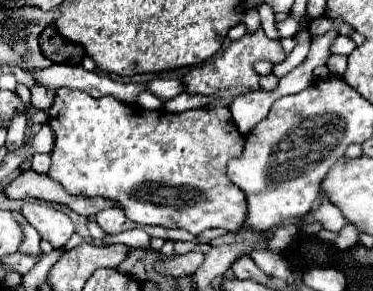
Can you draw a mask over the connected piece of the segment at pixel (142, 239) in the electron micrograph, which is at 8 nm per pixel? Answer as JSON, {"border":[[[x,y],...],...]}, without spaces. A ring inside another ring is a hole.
{"border":[[[133,229],[116,235],[107,235],[106,240],[102,240],[102,242],[104,242],[104,244],[122,243],[130,248],[143,247],[147,248],[148,251],[155,252],[149,249],[150,239],[149,235],[142,229]]]}

